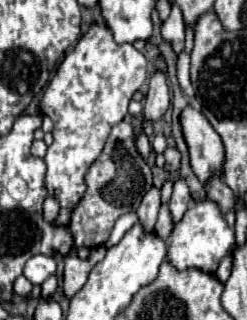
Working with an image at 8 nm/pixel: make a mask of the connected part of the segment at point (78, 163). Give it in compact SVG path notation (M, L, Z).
M91 24L77 46L59 64L41 98L41 110L53 120L53 144L47 148L45 188L61 204L55 226L69 226L73 208L81 202L87 184L85 174L99 158L111 128L127 116L131 96L147 80L147 60L131 44L117 44L107 24Z

